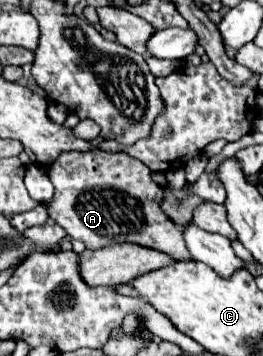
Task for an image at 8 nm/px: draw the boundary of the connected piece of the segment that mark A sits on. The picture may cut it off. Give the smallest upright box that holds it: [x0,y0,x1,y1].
[47,141,191,261]

